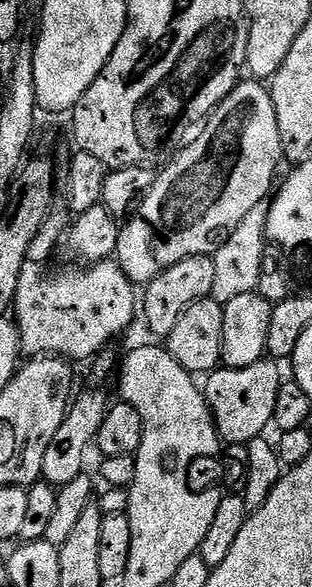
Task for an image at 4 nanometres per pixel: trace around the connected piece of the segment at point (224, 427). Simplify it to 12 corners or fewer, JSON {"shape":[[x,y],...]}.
{"shape":[[270,358],[220,366],[205,395],[224,445],[272,427],[285,382]]}

